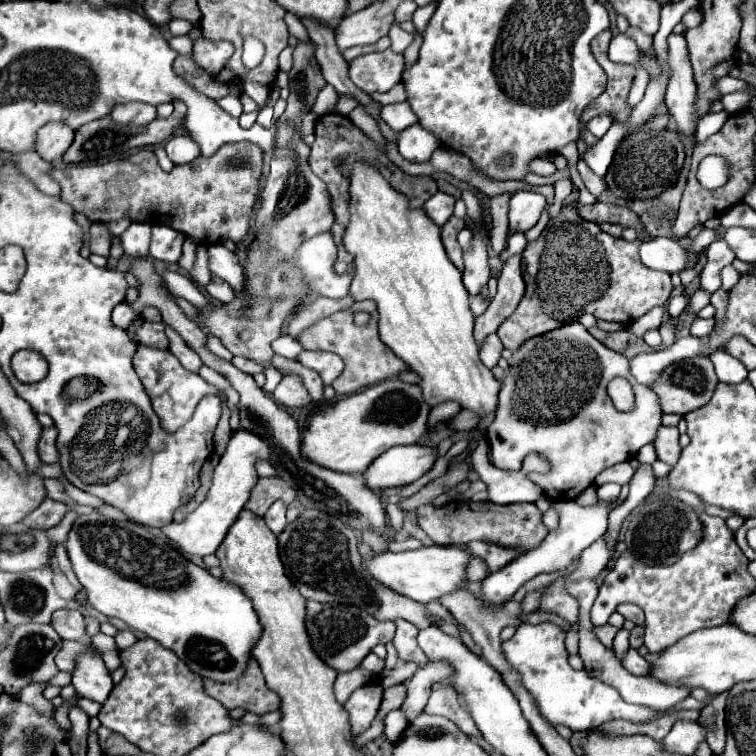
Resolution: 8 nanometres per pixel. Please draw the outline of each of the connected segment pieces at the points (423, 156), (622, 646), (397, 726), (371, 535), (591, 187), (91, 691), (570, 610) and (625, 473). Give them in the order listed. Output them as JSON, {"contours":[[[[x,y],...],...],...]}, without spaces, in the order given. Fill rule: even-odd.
{"contours":[[[[414,124],[400,132],[398,150],[402,158],[406,158],[408,162],[428,162],[436,148],[438,148],[438,138],[420,124]]],[[[621,628],[619,629],[618,634],[616,634],[616,638],[614,638],[614,646],[612,646],[612,650],[614,650],[614,654],[616,654],[616,658],[618,658],[620,662],[622,662],[624,654],[626,654],[630,648],[629,636],[630,632]]],[[[402,708],[392,710],[392,712],[386,716],[384,724],[386,724],[384,734],[386,734],[388,740],[394,744],[394,742],[398,740],[398,736],[402,736],[402,732],[404,732],[404,728],[406,728],[406,724],[408,724],[408,722],[406,722],[406,712],[404,712]]],[[[364,532],[362,534],[362,542],[370,546],[376,554],[380,554],[388,550],[388,540],[374,532]]],[[[578,160],[578,172],[580,172],[582,182],[586,184],[588,192],[590,192],[592,196],[600,198],[600,194],[606,190],[606,182],[604,182],[604,178],[596,176],[594,172],[590,172],[590,168],[586,166],[586,162],[584,162],[584,160]]],[[[78,656],[76,670],[72,672],[72,686],[76,688],[76,694],[80,698],[88,698],[102,704],[112,690],[110,672],[98,656]]],[[[556,580],[554,584],[548,586],[548,590],[542,596],[540,610],[542,612],[556,612],[558,616],[568,620],[570,624],[578,624],[578,616],[580,616],[578,602],[566,590],[562,590],[560,580]]],[[[620,462],[620,464],[612,466],[612,468],[606,468],[606,470],[594,480],[594,484],[596,484],[596,486],[602,486],[604,482],[618,482],[618,484],[624,486],[624,484],[630,482],[632,474],[634,474],[634,468],[630,466],[630,462]]]]}

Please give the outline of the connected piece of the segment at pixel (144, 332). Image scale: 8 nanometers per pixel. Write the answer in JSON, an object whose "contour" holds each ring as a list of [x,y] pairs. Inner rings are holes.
{"contour":[[[144,322],[142,328],[136,332],[138,342],[148,344],[148,346],[156,346],[156,348],[168,348],[168,338],[164,334],[164,322]]]}

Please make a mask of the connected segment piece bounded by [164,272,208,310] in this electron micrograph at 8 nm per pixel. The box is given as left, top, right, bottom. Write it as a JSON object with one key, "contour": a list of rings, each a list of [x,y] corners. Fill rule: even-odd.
{"contour":[[[164,272],[164,280],[166,280],[168,290],[174,296],[180,296],[180,298],[188,300],[194,308],[204,310],[208,306],[208,298],[198,290],[198,286],[188,276],[182,276],[178,272]]]}

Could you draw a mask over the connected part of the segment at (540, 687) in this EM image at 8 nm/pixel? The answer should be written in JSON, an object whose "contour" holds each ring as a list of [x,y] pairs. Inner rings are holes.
{"contour":[[[520,624],[516,634],[502,642],[506,660],[522,674],[524,688],[536,698],[542,716],[550,724],[564,724],[574,732],[586,732],[602,726],[610,720],[630,720],[630,722],[650,722],[664,712],[654,712],[654,708],[628,704],[618,696],[616,688],[590,678],[586,670],[576,672],[568,664],[568,652],[564,648],[564,632],[554,624]]]}

